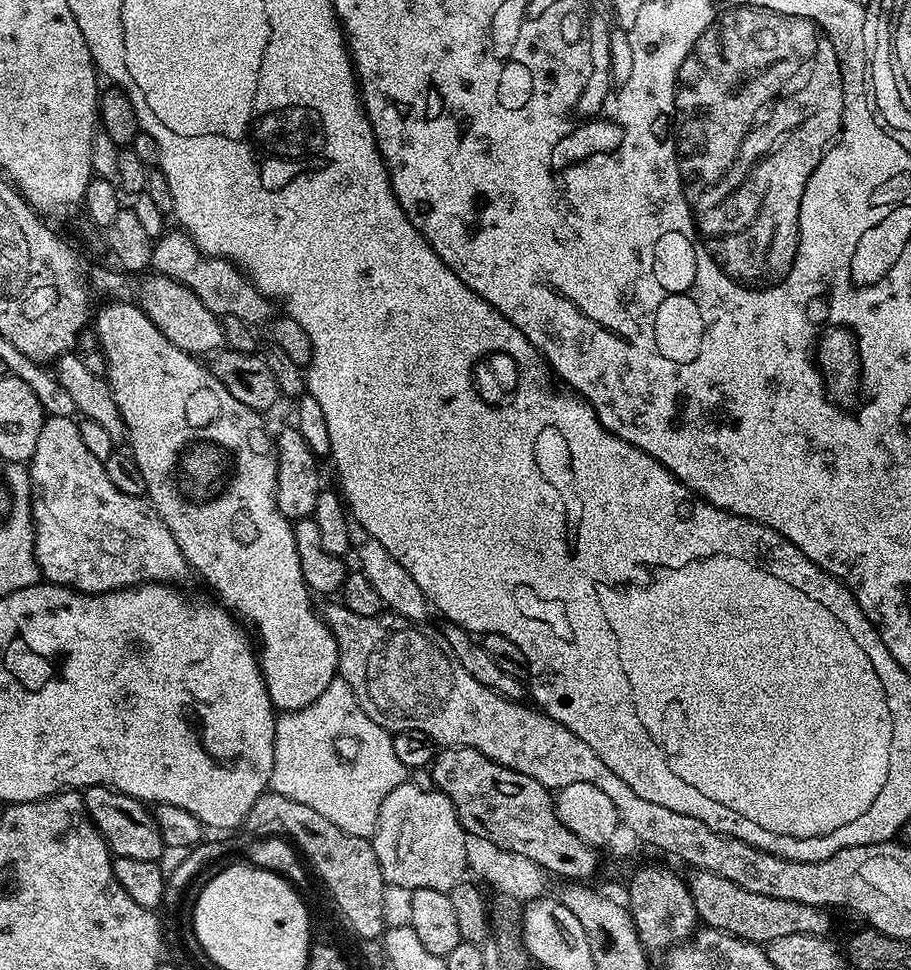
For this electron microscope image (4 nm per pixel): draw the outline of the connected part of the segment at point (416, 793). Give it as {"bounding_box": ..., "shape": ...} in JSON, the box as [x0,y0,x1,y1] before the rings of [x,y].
{"bounding_box":[370,782,469,893],"shape":[[[410,782],[399,784],[390,794],[386,794],[386,802],[382,802],[382,810],[378,814],[376,833],[370,838],[374,846],[374,854],[378,854],[378,866],[382,866],[385,885],[396,888],[421,888],[422,890],[442,890],[449,893],[454,885],[465,879],[469,871],[466,854],[466,830],[458,822],[458,814],[441,792],[418,790]]]}

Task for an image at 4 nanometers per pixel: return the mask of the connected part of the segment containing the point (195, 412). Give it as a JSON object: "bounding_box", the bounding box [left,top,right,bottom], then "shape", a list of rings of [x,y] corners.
{"bounding_box":[94,303,338,712],"shape":[[[104,303],[106,304],[102,305],[97,312],[95,309],[94,312],[96,343],[99,351],[103,352],[106,358],[106,366],[108,367],[106,379],[110,390],[114,394],[118,410],[126,422],[126,430],[128,431],[127,447],[130,449],[130,454],[134,458],[138,470],[142,470],[142,478],[146,478],[146,486],[148,487],[146,499],[148,503],[160,515],[162,522],[166,522],[170,534],[174,534],[174,542],[178,542],[189,569],[193,573],[197,572],[216,591],[215,599],[223,604],[229,612],[239,617],[254,633],[255,639],[258,641],[260,672],[264,675],[264,685],[270,694],[272,707],[280,712],[297,712],[300,708],[310,706],[310,702],[314,702],[314,698],[318,698],[318,694],[322,694],[322,690],[326,690],[326,686],[330,686],[330,682],[337,679],[338,646],[334,634],[328,629],[327,622],[324,621],[323,615],[317,609],[316,612],[312,609],[314,596],[308,583],[302,578],[302,566],[298,566],[298,550],[294,546],[293,521],[285,518],[282,510],[278,510],[276,505],[274,440],[270,432],[268,436],[263,422],[260,421],[263,420],[261,413],[242,402],[238,402],[238,398],[234,398],[234,394],[230,394],[230,390],[226,390],[226,386],[222,386],[222,382],[218,382],[218,378],[211,370],[205,365],[204,368],[200,365],[203,363],[197,357],[178,350],[178,346],[174,346],[170,342],[170,338],[166,338],[166,334],[162,334],[162,330],[158,330],[158,326],[154,326],[154,322],[150,322],[147,314],[135,303]]]}

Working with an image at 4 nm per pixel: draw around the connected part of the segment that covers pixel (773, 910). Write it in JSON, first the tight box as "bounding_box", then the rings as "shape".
{"bounding_box":[686,871,832,946],"shape":[[[693,871],[686,883],[694,898],[697,917],[707,927],[717,928],[731,936],[749,940],[752,944],[767,946],[774,938],[789,934],[810,934],[811,936],[829,935],[832,920],[829,909],[810,906],[804,902],[786,902],[786,898],[766,898],[766,894],[753,894],[742,890],[742,886],[722,878],[722,874]]]}

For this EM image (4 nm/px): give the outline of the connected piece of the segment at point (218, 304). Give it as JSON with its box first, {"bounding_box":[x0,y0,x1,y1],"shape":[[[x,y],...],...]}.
{"bounding_box":[151,231,273,326],"shape":[[[165,231],[164,235],[155,241],[152,249],[151,267],[159,275],[172,277],[194,290],[194,294],[202,298],[202,306],[206,306],[206,310],[210,310],[218,318],[233,315],[252,326],[258,326],[264,319],[267,321],[273,315],[273,305],[268,297],[260,295],[252,287],[248,277],[232,261],[217,256],[205,256],[192,245],[183,231],[175,231]]]}

